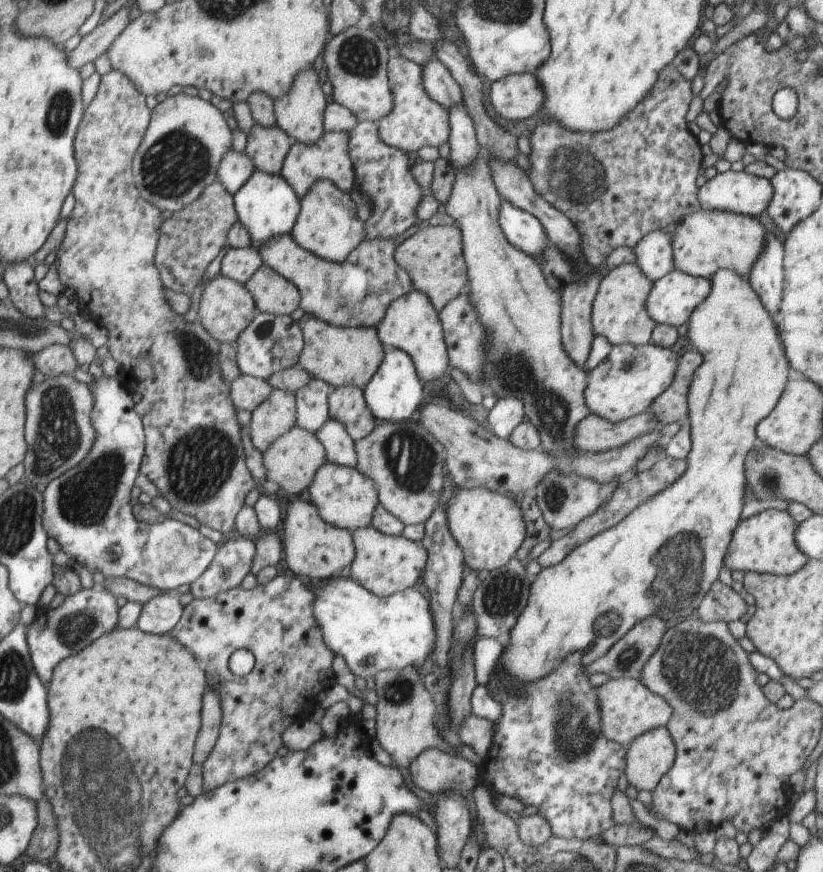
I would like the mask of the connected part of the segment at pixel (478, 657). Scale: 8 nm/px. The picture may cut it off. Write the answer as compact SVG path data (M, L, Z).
M479 637L473 648L475 676L478 685L488 686L496 662L504 651L504 641L492 637Z

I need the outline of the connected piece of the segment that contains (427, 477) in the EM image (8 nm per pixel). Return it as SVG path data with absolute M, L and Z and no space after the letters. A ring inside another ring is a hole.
M419 420L378 422L372 434L357 440L358 472L376 482L380 506L405 525L417 525L432 518L443 492L446 473L445 446Z

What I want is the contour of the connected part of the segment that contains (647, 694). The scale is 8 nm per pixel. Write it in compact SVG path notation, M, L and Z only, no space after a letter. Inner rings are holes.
M610 678L597 688L598 700L601 700L602 732L618 744L629 746L634 739L640 738L645 732L666 727L672 718L674 708L665 697L650 692L640 679Z

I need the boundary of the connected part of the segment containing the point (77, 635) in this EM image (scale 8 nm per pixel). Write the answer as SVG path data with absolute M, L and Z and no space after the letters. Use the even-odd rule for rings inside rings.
M103 587L81 590L67 597L65 603L58 609L42 610L29 626L30 650L33 652L34 666L37 668L38 676L41 676L42 680L50 686L54 678L54 670L64 658L80 654L102 636L118 629L120 612L118 597Z

